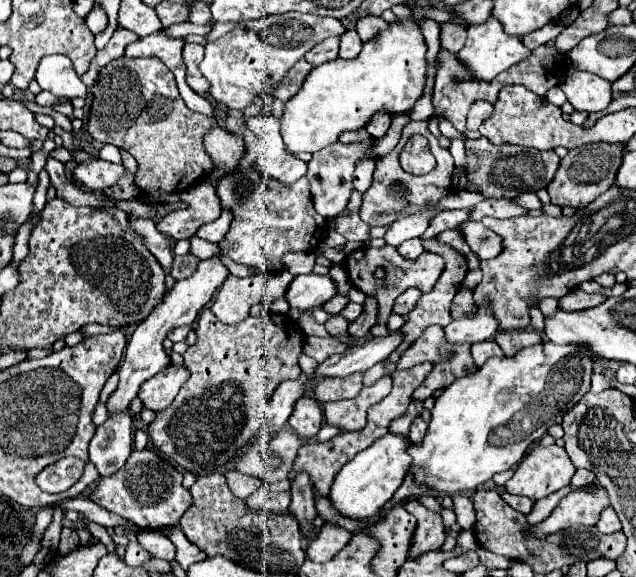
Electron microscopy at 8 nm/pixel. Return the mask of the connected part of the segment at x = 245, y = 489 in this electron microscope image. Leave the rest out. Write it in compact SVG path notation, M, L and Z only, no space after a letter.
M229 471L227 475L227 481L229 481L229 487L233 491L235 497L249 497L253 495L263 483L259 481L259 477L253 477L253 475L243 475L239 471Z

